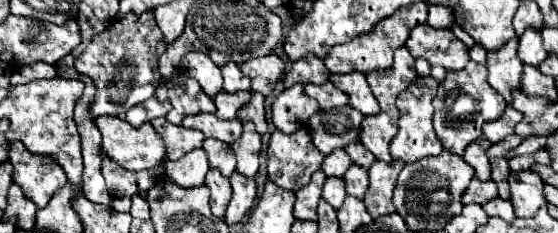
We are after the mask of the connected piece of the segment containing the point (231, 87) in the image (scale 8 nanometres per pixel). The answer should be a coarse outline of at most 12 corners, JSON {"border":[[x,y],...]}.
{"border":[[234,62],[220,66],[226,92],[250,90],[246,78]]}

